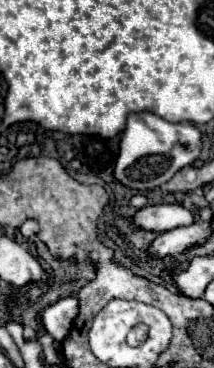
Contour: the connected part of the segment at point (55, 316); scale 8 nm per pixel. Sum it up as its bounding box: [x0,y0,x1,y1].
[42,300,76,342]

